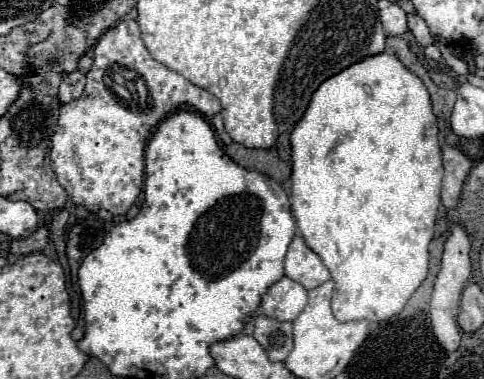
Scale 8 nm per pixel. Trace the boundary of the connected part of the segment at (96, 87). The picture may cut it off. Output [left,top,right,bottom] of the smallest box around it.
[51,21,221,215]

